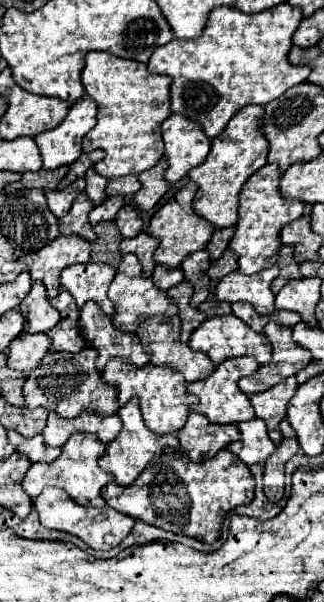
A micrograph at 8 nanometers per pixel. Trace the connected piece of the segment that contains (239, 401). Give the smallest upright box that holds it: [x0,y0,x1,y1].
[187,359,255,424]

